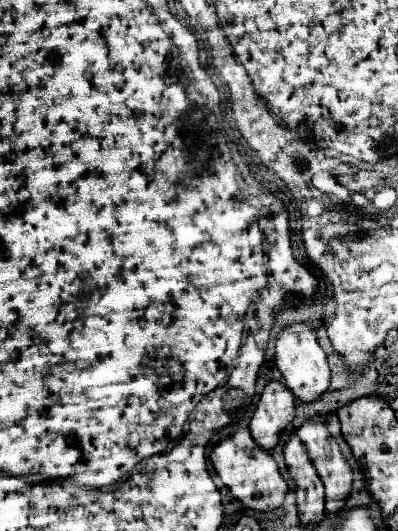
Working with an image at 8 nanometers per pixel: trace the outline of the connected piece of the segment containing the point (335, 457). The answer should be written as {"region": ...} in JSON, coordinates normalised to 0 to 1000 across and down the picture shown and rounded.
{"region":[[[769,789],[769,793],[759,797],[759,804],[749,804],[744,815],[749,815],[749,823],[759,827],[759,834],[769,834],[774,857],[779,857],[779,864],[789,868],[789,876],[794,876],[794,883],[799,883],[799,891],[804,891],[804,902],[809,902],[809,910],[814,910],[814,917],[819,917],[819,966],[834,970],[834,966],[844,966],[844,962],[864,951],[859,940],[869,940],[874,928],[879,928],[884,883],[879,883],[879,876],[869,872],[869,864],[864,864],[864,857],[859,857],[859,849],[854,849],[854,842],[849,842],[849,834],[844,834],[844,827],[824,815],[814,793]]]}

